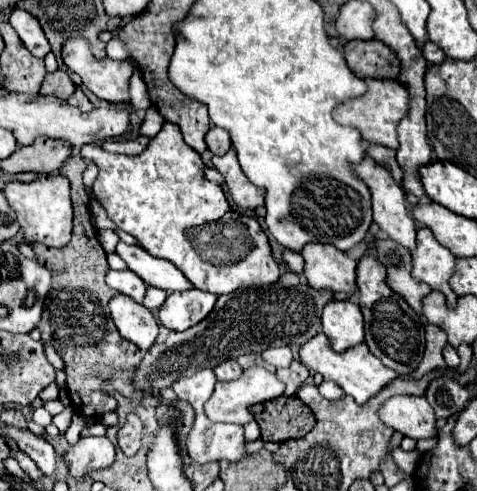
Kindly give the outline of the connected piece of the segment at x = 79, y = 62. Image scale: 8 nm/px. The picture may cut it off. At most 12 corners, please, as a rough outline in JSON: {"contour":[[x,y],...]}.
{"contour":[[84,36],[64,42],[64,64],[98,98],[130,100],[128,62],[98,60]]}

